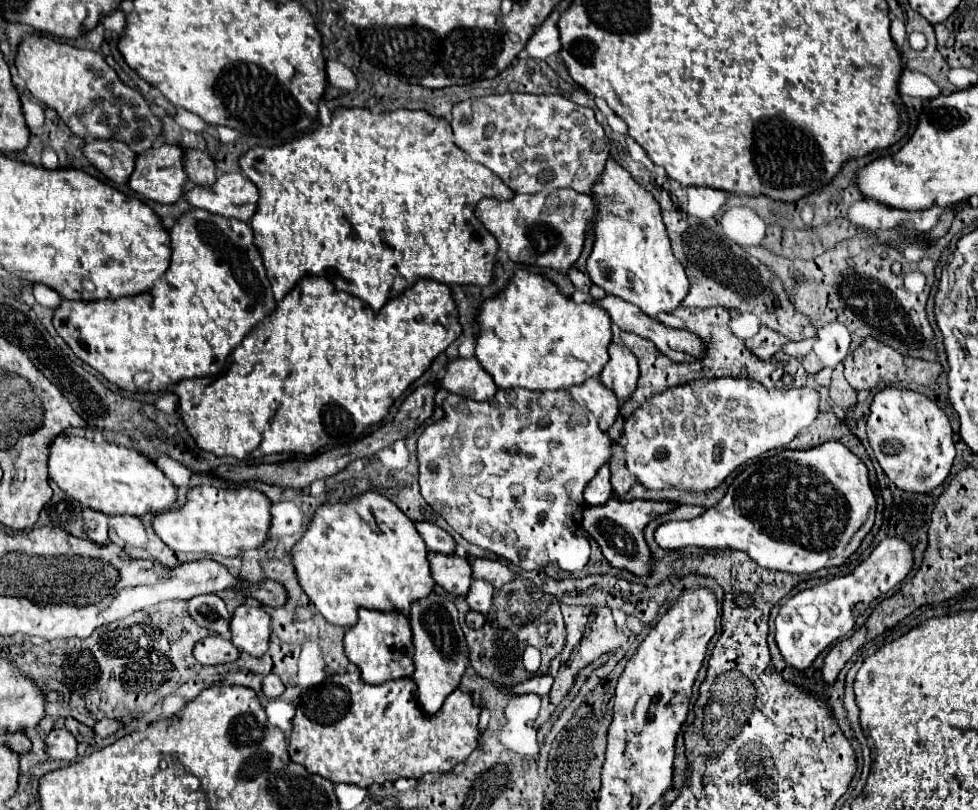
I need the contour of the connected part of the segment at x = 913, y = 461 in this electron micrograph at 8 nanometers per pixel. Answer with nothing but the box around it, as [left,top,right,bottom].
[866,389,956,493]

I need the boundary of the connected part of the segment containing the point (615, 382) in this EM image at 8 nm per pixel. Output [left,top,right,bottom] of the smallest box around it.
[602,343,638,403]

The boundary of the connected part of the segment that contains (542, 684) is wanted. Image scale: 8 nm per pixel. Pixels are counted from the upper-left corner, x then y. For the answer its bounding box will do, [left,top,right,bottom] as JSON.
[514,675,552,695]

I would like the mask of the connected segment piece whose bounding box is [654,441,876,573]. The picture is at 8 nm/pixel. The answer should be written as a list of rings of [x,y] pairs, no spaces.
[[[828,441],[806,451],[784,449],[756,461],[734,477],[722,501],[710,507],[704,515],[690,521],[662,523],[654,537],[662,549],[682,549],[688,545],[700,549],[738,549],[760,567],[772,571],[814,573],[824,567],[842,565],[856,551],[858,545],[850,541],[874,513],[874,507],[876,497],[868,481],[866,465],[848,447],[842,447],[842,443]]]

